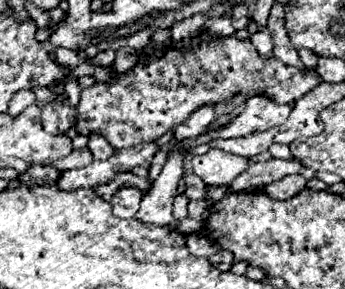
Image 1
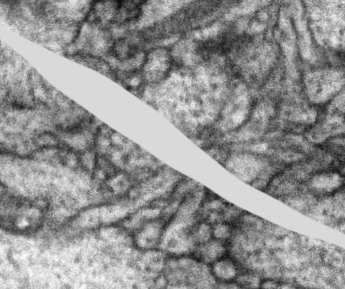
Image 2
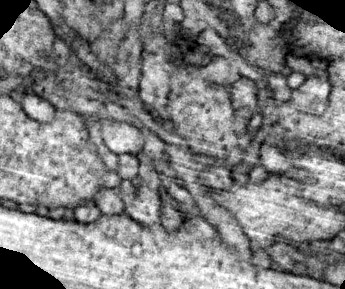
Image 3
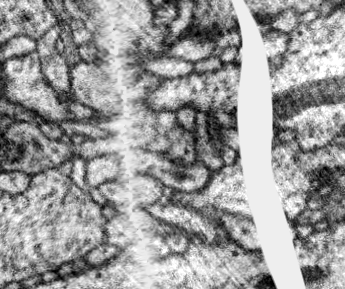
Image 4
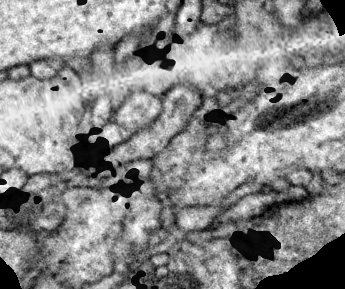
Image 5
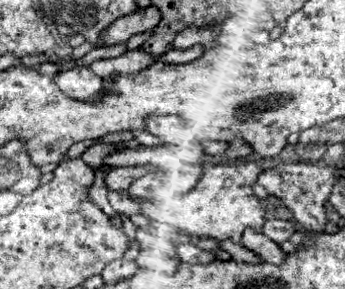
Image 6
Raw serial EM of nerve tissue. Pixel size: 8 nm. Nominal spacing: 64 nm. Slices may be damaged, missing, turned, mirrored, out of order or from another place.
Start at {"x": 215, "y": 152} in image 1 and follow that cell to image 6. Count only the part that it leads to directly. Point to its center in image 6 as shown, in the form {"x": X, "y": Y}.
{"x": 118, "y": 179}

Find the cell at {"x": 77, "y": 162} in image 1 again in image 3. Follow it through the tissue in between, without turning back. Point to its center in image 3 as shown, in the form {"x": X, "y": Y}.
{"x": 217, "y": 177}

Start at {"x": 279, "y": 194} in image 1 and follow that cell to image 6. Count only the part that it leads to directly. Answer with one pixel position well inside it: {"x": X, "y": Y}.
{"x": 2, "y": 203}

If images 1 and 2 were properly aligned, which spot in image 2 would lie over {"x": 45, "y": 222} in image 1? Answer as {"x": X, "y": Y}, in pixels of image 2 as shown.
{"x": 69, "y": 261}

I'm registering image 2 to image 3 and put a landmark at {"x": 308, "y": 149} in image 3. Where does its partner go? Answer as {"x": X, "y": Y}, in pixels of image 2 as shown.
{"x": 55, "y": 115}

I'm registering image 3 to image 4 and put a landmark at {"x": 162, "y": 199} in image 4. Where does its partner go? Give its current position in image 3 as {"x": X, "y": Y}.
{"x": 181, "y": 179}

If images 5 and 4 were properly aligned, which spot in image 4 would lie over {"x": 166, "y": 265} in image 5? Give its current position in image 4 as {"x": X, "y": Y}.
{"x": 85, "y": 27}

